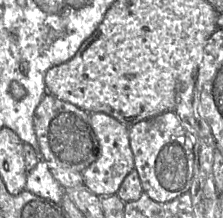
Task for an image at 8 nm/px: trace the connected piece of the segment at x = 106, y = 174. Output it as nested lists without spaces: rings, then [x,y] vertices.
[[[89,113],[92,128],[101,145],[99,158],[81,174],[84,185],[100,198],[114,195],[118,192],[125,177],[135,168],[134,155],[129,140],[129,128],[114,117],[104,113]]]

